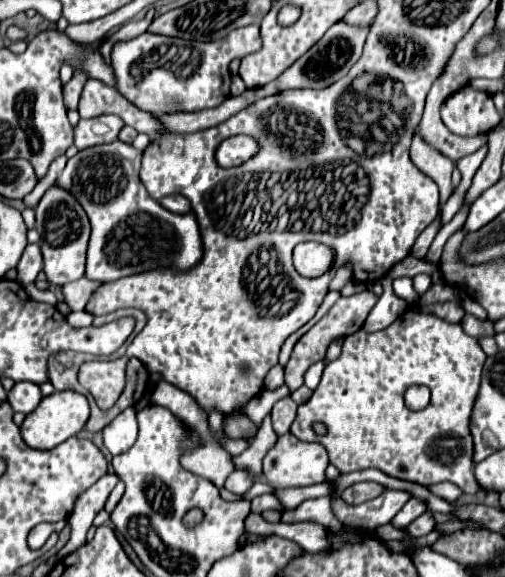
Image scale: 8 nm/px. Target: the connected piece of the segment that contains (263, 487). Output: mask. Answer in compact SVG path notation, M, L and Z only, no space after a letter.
M255 482L251 489L246 492L242 499L247 499L248 501L251 501L253 498L265 494L265 493L273 493L274 489L269 486L267 483L264 482Z

